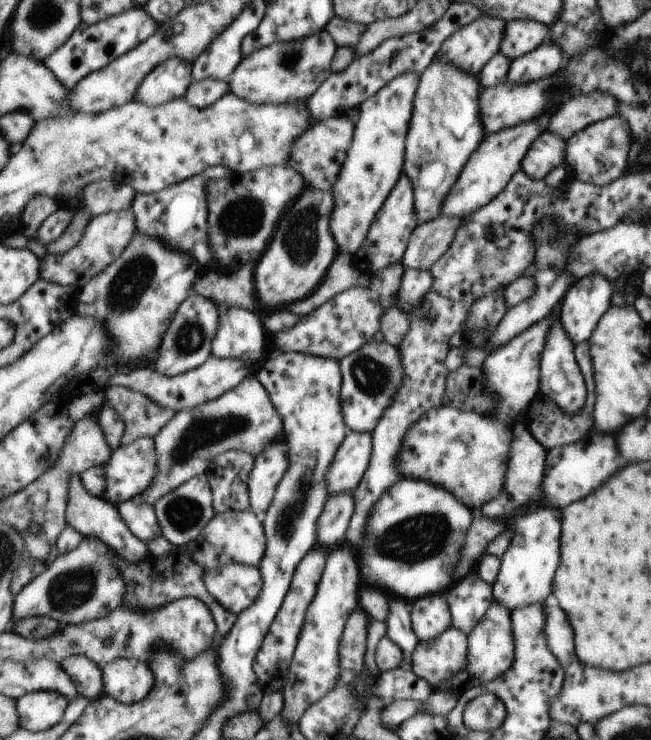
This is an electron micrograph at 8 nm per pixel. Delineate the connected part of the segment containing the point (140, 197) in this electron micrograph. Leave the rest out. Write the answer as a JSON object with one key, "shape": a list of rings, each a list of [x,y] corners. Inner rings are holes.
{"shape":[[[225,164],[219,168],[213,168],[213,172],[199,173],[199,176],[192,176],[189,180],[184,180],[177,186],[163,189],[159,193],[145,194],[136,193],[133,212],[136,214],[136,225],[140,235],[151,236],[152,239],[160,240],[171,250],[181,250],[185,254],[191,254],[201,268],[209,268],[207,272],[213,270],[215,256],[211,250],[209,238],[209,223],[207,222],[208,196],[207,185],[209,180],[223,180],[234,175],[231,168]]]}

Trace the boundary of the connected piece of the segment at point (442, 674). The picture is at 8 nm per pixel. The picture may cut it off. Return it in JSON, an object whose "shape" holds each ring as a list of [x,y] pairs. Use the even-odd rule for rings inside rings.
{"shape":[[[455,627],[429,641],[419,641],[410,662],[415,676],[426,680],[433,690],[442,688],[445,681],[464,669],[467,663],[467,635]]]}

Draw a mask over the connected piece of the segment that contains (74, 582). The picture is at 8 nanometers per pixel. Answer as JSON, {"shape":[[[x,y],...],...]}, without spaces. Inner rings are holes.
{"shape":[[[84,538],[79,548],[59,555],[45,572],[34,578],[15,596],[14,618],[25,621],[31,617],[51,617],[68,625],[80,625],[87,621],[106,617],[123,604],[125,582],[119,574],[113,547],[99,538]]]}

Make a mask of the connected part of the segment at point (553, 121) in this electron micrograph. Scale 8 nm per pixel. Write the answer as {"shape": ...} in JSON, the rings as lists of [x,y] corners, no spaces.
{"shape":[[[599,91],[563,101],[550,116],[547,132],[567,140],[597,121],[615,116],[618,102],[613,95]]]}

